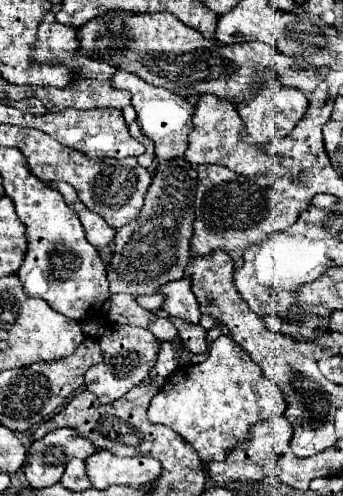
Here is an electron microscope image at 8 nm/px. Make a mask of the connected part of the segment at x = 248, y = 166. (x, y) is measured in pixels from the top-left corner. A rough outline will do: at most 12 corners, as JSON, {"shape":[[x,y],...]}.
{"shape":[[201,95],[185,157],[259,175],[279,163],[239,139],[237,109]]}

